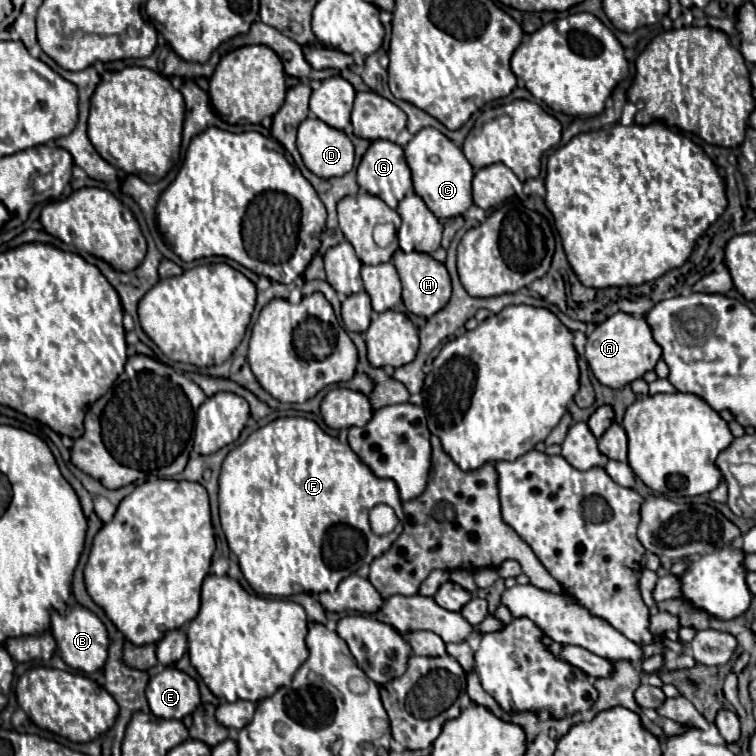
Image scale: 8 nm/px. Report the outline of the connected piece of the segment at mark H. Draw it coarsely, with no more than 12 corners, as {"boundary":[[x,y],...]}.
{"boundary":[[397,250],[403,304],[429,318],[449,302],[447,268]]}

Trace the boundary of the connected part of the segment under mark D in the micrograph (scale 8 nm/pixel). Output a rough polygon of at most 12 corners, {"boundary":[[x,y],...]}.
{"boundary":[[309,116],[297,148],[319,178],[353,168],[345,132]]}

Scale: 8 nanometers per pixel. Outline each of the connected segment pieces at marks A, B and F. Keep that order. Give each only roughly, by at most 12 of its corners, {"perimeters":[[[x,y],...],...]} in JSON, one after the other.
{"perimeters":[[[623,312],[589,334],[585,358],[621,390],[655,368],[661,346],[645,318]],[[75,604],[51,612],[51,634],[69,668],[93,674],[105,666],[103,622]],[[309,418],[233,448],[219,514],[261,596],[335,592],[391,548],[393,480]]]}

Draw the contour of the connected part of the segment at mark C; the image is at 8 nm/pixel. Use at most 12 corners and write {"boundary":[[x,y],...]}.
{"boundary":[[445,134],[405,146],[415,194],[439,220],[473,204],[473,168]]}

